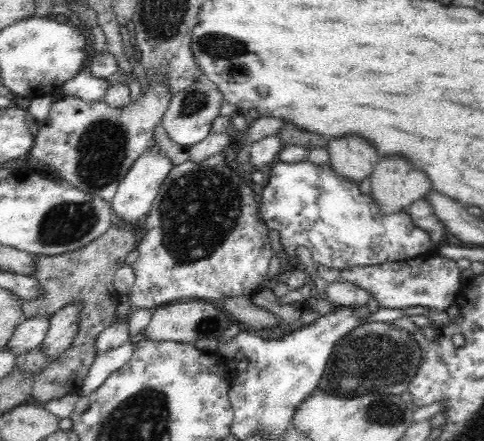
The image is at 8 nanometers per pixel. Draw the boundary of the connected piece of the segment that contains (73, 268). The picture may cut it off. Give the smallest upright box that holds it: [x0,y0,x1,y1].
[21,220,137,405]

